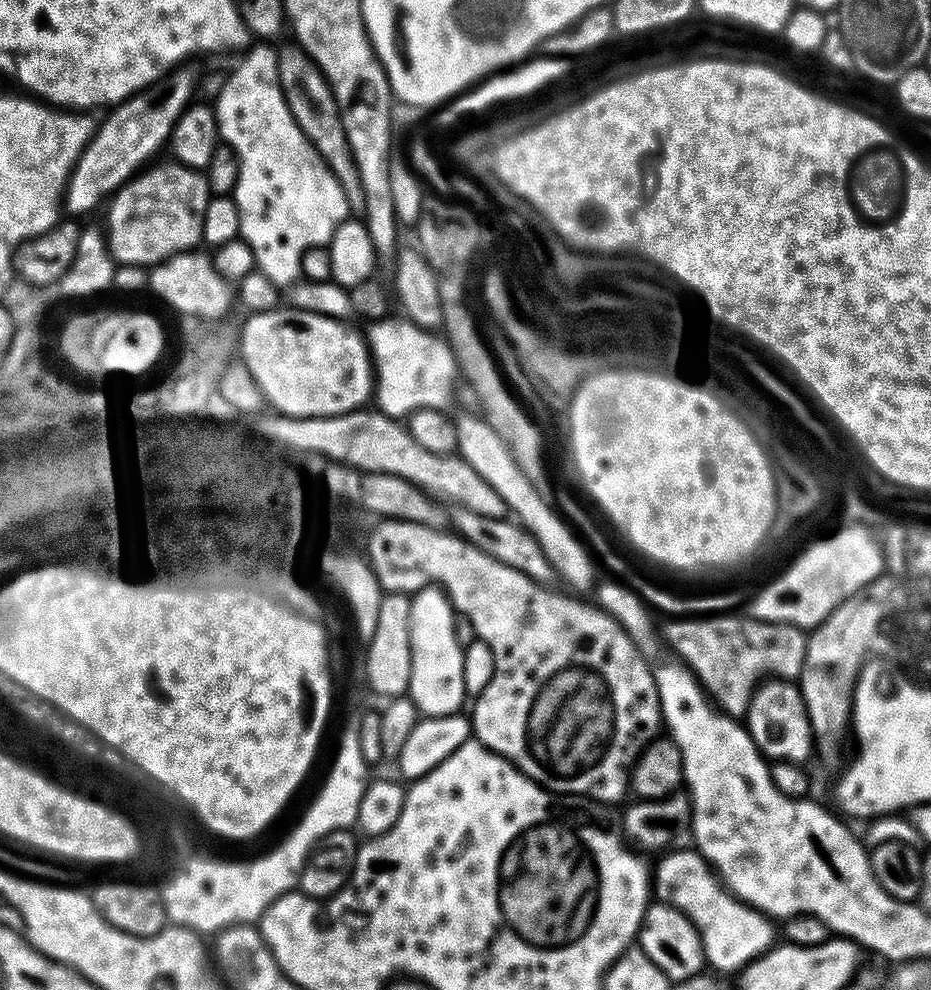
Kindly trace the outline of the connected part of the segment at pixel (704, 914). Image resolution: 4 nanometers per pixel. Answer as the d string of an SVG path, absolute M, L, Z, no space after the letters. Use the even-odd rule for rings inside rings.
M692 848L671 852L657 866L655 864L652 888L659 901L671 904L691 918L692 924L699 930L705 963L709 967L712 965L718 970L736 972L775 945L773 923L756 909L736 900L717 880L711 865L699 852Z

